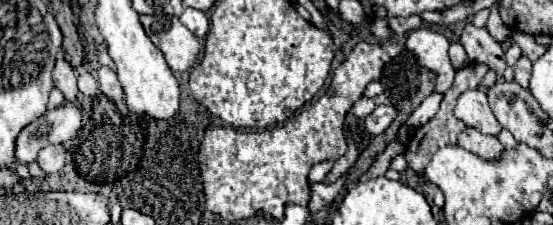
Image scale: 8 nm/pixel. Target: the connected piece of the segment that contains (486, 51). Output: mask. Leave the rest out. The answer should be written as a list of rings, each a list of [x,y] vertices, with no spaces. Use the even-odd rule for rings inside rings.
[[[465,24],[459,42],[467,50],[471,62],[477,60],[481,64],[487,64],[491,70],[497,72],[499,80],[503,78],[503,72],[507,68],[505,50],[495,38],[491,38],[491,34],[485,28],[475,28],[473,24]]]

